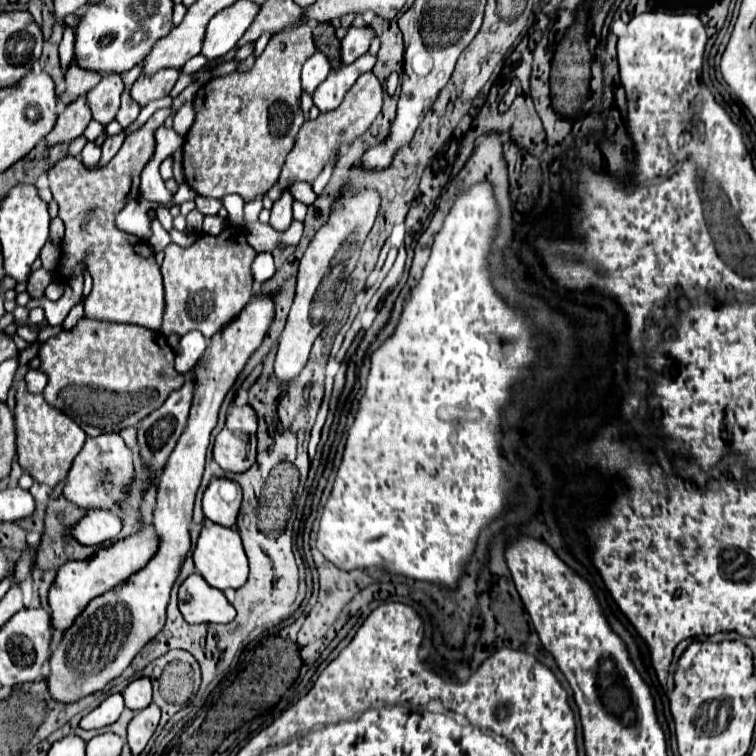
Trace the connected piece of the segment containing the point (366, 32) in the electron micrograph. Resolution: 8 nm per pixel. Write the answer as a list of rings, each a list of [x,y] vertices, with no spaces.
[[[352,26],[342,40],[342,50],[340,50],[342,66],[352,64],[356,58],[366,54],[372,38],[374,38],[374,30],[370,26],[366,26],[366,28],[354,28]]]

